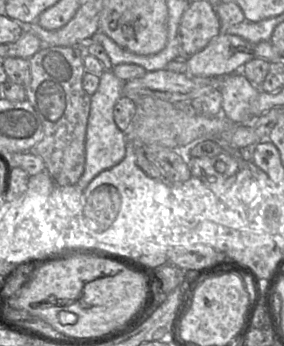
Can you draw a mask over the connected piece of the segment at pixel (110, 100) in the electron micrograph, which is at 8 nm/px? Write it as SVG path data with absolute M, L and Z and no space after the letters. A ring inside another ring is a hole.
M105 70L100 76L96 92L90 96L90 112L85 139L85 167L77 185L84 190L102 171L120 163L126 154L127 134L120 130L114 121L114 106L123 96L123 84L111 70Z

